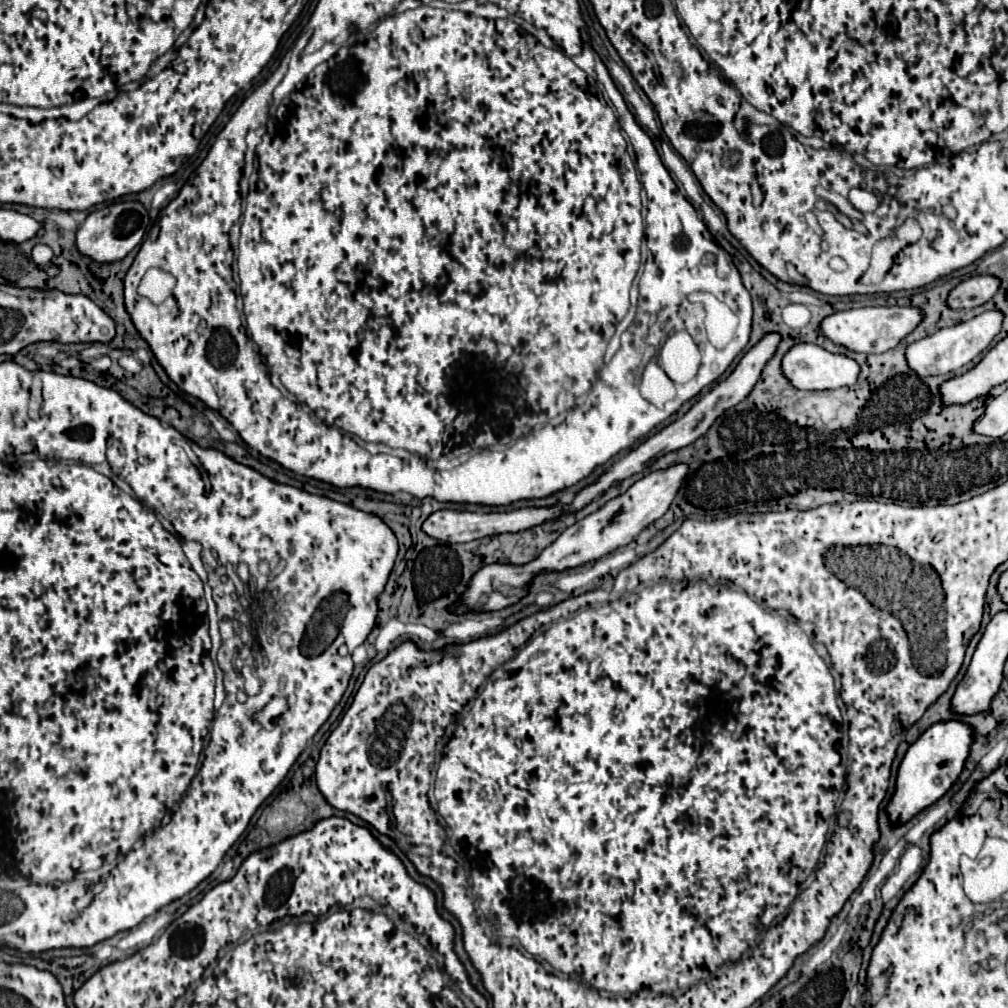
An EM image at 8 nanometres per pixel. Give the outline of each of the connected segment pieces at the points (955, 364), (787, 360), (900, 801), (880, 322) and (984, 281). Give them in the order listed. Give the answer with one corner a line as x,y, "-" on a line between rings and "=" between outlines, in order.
998,310
984,312
968,322
960,322
952,328
940,328
938,332
930,334
918,342
912,342
906,348
906,364
920,378
948,374
952,370
958,370
960,366
968,364
972,358
976,358
990,344
990,340
1000,332
1000,328
1002,328
1002,314
=
796,344
782,358
782,374
798,390
834,390
852,386
858,378
858,372
860,368
852,358
844,354
832,354
816,344
=
948,720
938,722
930,726
906,752
898,776
896,776
896,790
886,806
888,818
894,826
906,824
912,816
934,804
938,798
942,798
948,788
956,782
964,768
964,760
968,758
972,744
972,728
960,720
=
874,306
874,308
854,308
842,310
826,316
820,322
820,334
850,352
882,354
894,348
906,334
910,334
922,320
922,314
914,306
=
972,276
964,282
960,282
950,294
948,294
948,308
962,310
962,308
974,308
984,302
988,302
998,292
998,278
992,276

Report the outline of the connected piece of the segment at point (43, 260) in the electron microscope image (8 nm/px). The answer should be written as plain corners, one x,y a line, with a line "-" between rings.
37,244
32,248
32,260
36,262
36,264
48,264
51,261
54,254
50,247
45,244

